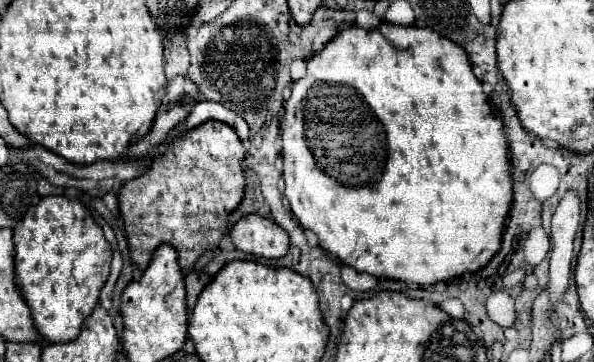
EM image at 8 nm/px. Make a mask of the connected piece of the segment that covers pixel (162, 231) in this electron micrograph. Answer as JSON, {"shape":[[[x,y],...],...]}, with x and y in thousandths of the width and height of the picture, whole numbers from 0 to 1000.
{"shape":[[[348,334],[291,390],[281,406],[278,428],[258,439],[254,464],[244,483],[227,500],[214,500],[200,528],[200,577],[224,727],[234,743],[244,743],[254,721],[258,693],[268,677],[281,671],[301,693],[305,743],[322,743],[345,693],[365,688],[375,644],[382,644],[386,594],[402,572],[412,533],[412,478],[406,461],[412,434],[416,417],[389,351],[369,334]]]}

